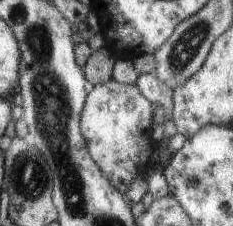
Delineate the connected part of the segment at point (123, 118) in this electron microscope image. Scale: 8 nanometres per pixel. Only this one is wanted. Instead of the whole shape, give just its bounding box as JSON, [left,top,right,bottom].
[81,79,154,197]

